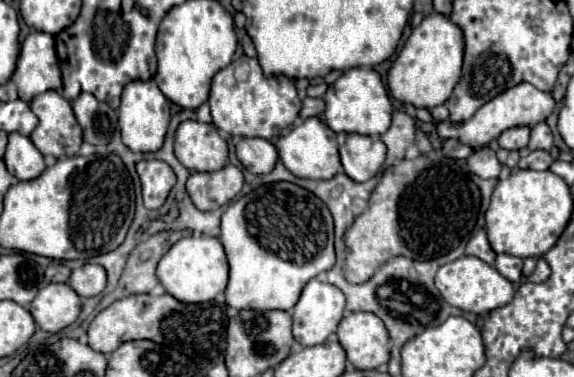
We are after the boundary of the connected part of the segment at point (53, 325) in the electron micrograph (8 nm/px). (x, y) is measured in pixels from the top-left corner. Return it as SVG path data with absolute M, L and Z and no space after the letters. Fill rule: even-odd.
M48 284L30 302L30 314L38 328L58 332L80 314L80 296L68 284Z

